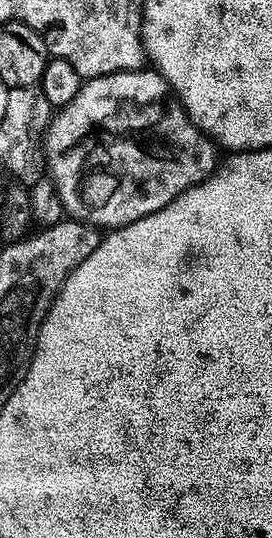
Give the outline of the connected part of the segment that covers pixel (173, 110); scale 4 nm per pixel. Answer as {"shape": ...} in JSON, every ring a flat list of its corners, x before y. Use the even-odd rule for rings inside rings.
{"shape":[[142,69,140,71,120,71,103,77,86,79,82,82,79,93,71,97,66,107,60,108,50,118,48,130,43,135,43,150,47,164,48,178,52,179,57,188,58,197,61,198,64,210,78,223,88,223,98,229,116,229,126,227,128,223,139,221,139,217,147,217,159,209,163,209,179,193,188,187,201,183,217,168,219,151,209,136,203,134,198,127,189,120,189,115,178,101,176,95,169,90,169,82,159,74,156,69]]}

